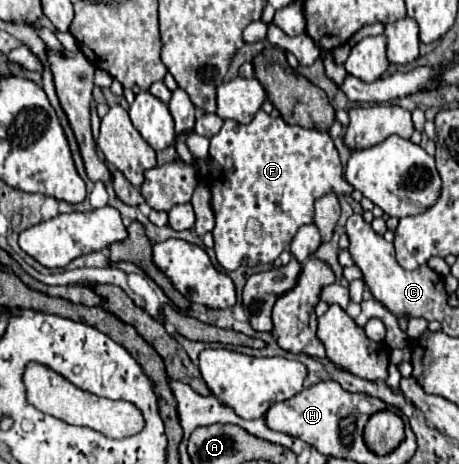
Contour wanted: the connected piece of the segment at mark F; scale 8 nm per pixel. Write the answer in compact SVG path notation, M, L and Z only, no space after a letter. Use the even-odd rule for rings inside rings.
M260 110L250 124L224 120L224 126L216 138L210 138L210 162L212 210L216 218L216 226L212 230L214 252L224 270L272 264L288 248L298 228L314 222L314 202L318 198L330 192L340 196L354 190L342 174L342 162L328 132L290 126L280 116L272 118L264 110Z

